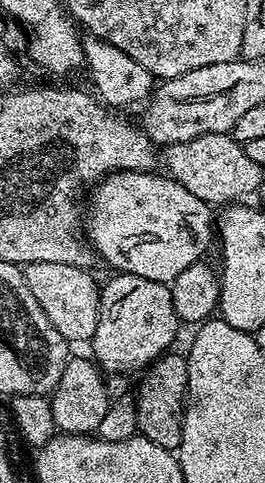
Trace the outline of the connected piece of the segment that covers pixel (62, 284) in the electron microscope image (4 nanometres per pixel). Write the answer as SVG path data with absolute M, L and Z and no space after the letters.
M25 262L22 266L26 288L38 300L38 308L46 312L46 320L58 328L58 336L62 336L70 344L76 342L91 343L94 332L98 328L100 315L100 291L92 279L92 270L70 264L50 264L49 262Z

